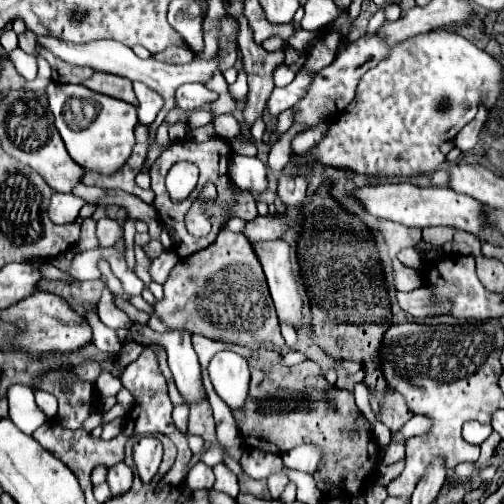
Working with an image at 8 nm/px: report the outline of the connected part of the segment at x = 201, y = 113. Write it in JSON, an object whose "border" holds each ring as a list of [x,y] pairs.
{"border":[[[198,109],[198,111],[192,111],[190,113],[190,117],[188,117],[188,123],[190,123],[190,127],[192,129],[196,129],[196,127],[204,127],[204,125],[210,125],[213,122],[213,115],[211,112]]]}

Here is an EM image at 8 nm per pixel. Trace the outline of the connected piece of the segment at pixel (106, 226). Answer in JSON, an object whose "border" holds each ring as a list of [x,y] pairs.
{"border":[[[108,217],[100,219],[98,221],[98,229],[96,229],[96,237],[100,241],[100,247],[112,247],[118,241],[118,237],[120,237],[118,221],[108,219]]]}

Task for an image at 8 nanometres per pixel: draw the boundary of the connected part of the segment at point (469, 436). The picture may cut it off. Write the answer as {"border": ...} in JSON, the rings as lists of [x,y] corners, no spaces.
{"border":[[[470,421],[470,423],[464,423],[464,429],[462,429],[462,435],[468,443],[474,443],[474,445],[480,445],[488,435],[492,433],[492,427],[490,425],[482,425],[478,421]]]}

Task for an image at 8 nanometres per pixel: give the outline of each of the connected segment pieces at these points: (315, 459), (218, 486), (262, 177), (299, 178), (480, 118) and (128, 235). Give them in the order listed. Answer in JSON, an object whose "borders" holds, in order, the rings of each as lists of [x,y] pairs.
{"borders":[[[[300,445],[298,449],[284,453],[282,459],[286,467],[312,475],[320,463],[320,449],[314,445]]],[[[222,463],[216,465],[214,467],[214,475],[216,475],[216,483],[214,483],[216,491],[222,491],[222,493],[226,493],[230,497],[238,495],[238,481],[236,481],[234,473],[230,473],[226,469],[226,465],[222,465]]],[[[232,155],[230,161],[230,179],[244,191],[264,193],[268,187],[266,165],[258,157]]],[[[280,175],[278,179],[278,197],[286,205],[300,207],[306,199],[306,187],[308,179],[304,175]]],[[[480,107],[478,115],[458,133],[458,137],[454,139],[454,145],[456,145],[460,151],[470,151],[470,149],[478,143],[486,119],[488,119],[488,111],[486,111],[484,107]]],[[[129,218],[124,225],[125,258],[129,269],[133,272],[135,268],[134,234],[136,233],[136,220]]]]}

